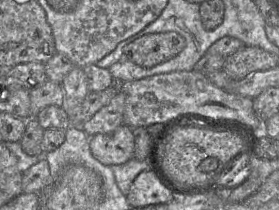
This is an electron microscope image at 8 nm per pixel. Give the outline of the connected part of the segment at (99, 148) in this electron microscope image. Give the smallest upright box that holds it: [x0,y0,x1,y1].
[89,125,135,166]

